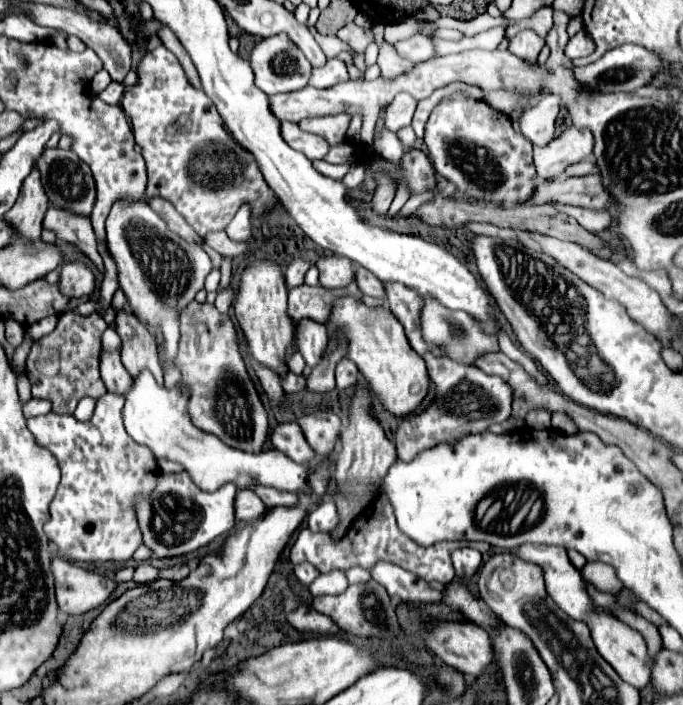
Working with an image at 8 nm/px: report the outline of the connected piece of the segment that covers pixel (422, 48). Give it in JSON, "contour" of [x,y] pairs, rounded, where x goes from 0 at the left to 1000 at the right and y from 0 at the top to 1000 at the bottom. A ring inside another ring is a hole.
{"contour":[[[606,50],[606,52],[594,55],[594,58],[586,58],[586,61],[580,61],[580,70],[583,70],[583,75],[589,81],[594,81],[600,87],[609,87],[609,89],[638,81],[633,55],[627,55],[621,50]]]}

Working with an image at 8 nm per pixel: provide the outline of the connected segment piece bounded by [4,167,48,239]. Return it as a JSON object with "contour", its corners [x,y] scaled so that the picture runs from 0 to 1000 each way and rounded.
{"contour":[[[50,237],[47,245],[32,260],[23,291],[6,305],[6,311],[18,316],[26,336],[59,339],[67,294],[70,294],[70,279],[59,260],[59,243]]]}

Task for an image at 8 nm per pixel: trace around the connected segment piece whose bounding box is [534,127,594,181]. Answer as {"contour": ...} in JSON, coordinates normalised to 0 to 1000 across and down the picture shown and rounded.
{"contour":[[[832,180],[820,194],[808,197],[802,206],[782,206],[782,231],[785,231],[785,254],[808,254],[826,245],[826,240],[837,231],[846,231],[858,220],[867,217],[870,197],[861,186],[846,186],[843,180]]]}

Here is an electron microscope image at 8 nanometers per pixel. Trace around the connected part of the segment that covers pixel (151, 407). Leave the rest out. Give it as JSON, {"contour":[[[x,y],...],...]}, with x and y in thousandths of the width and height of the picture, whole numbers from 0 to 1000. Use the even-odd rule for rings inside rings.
{"contour":[[[208,526],[202,535],[193,538],[193,549],[182,557],[182,580],[179,594],[187,617],[205,628],[223,637],[228,648],[240,648],[258,657],[266,657],[269,665],[278,671],[284,685],[299,696],[316,696],[322,688],[343,682],[348,694],[363,691],[369,682],[401,691],[410,696],[451,696],[448,674],[454,660],[436,660],[419,651],[419,645],[395,637],[384,640],[381,645],[357,643],[348,637],[340,637],[328,631],[319,620],[310,620],[307,614],[290,611],[275,589],[275,555],[266,546],[255,546],[252,552],[237,549],[228,543],[228,538],[218,526]]]}

